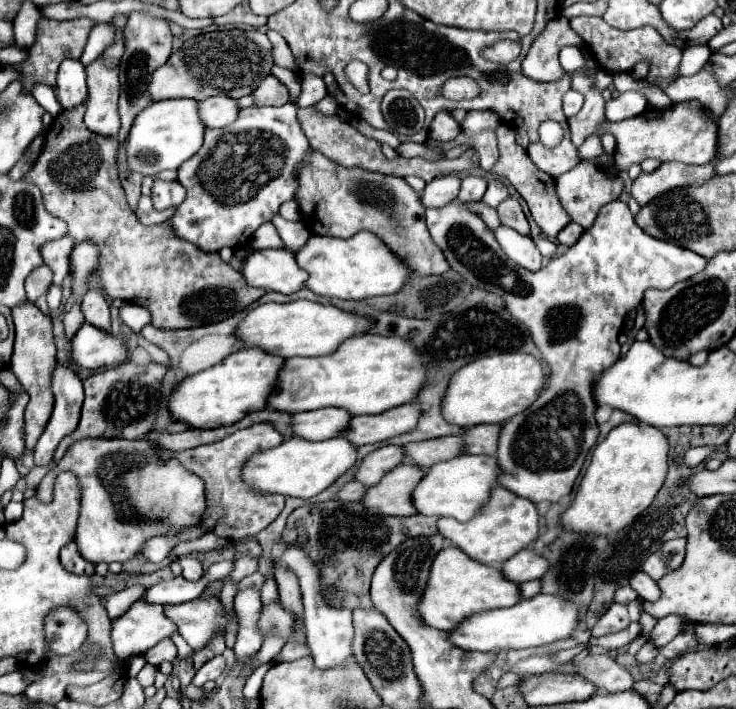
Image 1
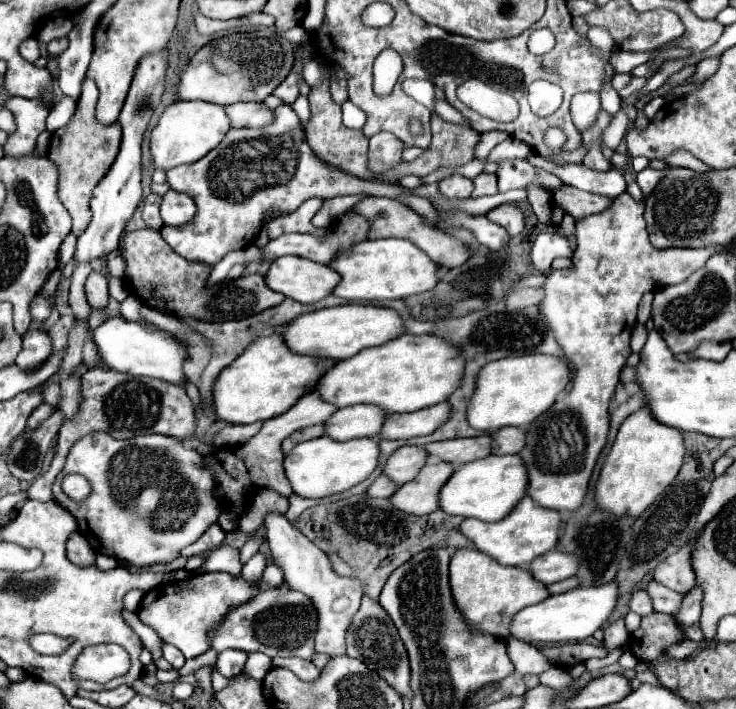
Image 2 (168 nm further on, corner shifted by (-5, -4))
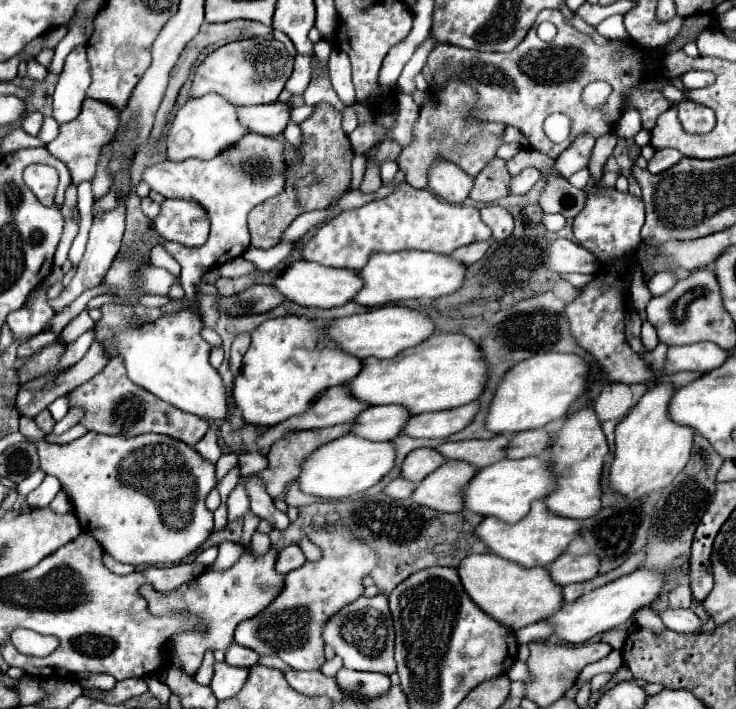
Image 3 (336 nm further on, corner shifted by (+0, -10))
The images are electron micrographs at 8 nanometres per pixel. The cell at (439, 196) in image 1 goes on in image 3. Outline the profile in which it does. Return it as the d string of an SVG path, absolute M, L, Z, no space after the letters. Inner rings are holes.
M435 159L429 169L429 189L447 203L463 203L473 187L473 177L461 171L455 163Z

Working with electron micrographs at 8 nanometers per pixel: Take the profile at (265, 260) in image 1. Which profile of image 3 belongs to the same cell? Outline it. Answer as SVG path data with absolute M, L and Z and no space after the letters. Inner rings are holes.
M297 261L275 281L275 287L289 299L307 307L337 307L349 303L363 287L363 279L351 269L323 267L311 261Z

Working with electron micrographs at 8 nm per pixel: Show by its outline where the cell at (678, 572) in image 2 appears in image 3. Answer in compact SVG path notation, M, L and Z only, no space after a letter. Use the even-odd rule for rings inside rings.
M675 587L669 593L669 609L687 609L691 603L691 589L689 587Z

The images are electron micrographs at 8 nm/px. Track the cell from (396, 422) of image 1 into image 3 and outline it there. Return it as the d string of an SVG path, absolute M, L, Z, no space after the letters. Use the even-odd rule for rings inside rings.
M469 403L457 409L449 411L437 411L437 413L421 413L413 415L405 427L403 433L409 433L411 437L427 437L427 439L445 439L463 427L467 427L473 417L479 411L479 403Z

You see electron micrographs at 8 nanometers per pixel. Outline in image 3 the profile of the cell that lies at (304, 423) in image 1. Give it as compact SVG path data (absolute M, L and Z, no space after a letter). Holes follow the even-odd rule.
M401 405L369 407L361 417L355 419L357 427L353 427L351 433L361 435L369 441L393 441L403 433L409 417L411 413Z

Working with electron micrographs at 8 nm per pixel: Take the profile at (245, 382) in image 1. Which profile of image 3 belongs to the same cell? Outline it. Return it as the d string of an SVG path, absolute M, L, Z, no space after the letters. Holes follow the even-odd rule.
M283 315L275 319L267 319L251 333L251 345L243 355L243 371L235 377L233 399L235 405L243 411L243 419L251 425L265 425L273 427L281 421L287 421L295 415L307 411L315 399L335 385L345 385L361 371L361 359L345 353L333 339L329 337L329 321L319 323L311 317L297 317L297 315Z

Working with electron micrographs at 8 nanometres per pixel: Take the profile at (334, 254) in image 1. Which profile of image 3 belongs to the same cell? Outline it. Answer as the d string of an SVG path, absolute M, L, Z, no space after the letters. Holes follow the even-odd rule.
M397 251L397 253L377 253L369 259L367 267L359 271L365 279L365 287L357 293L353 301L365 307L379 307L389 303L399 303L405 299L439 299L443 295L455 293L467 275L467 265L455 261L451 255L423 253L423 251Z

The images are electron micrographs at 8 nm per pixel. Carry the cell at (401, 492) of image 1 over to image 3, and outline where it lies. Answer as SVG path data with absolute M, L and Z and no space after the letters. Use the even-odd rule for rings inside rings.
M447 461L417 485L411 499L437 511L461 511L461 491L467 487L477 471L479 469L467 461Z

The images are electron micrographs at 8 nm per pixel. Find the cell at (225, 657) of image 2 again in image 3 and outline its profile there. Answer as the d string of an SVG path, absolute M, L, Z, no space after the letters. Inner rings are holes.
M233 643L233 645L227 649L227 653L225 653L225 661L227 661L229 665L237 665L237 667L249 669L249 667L253 667L253 665L259 661L259 655L257 655L255 651L251 651L251 649L243 647L243 645Z

